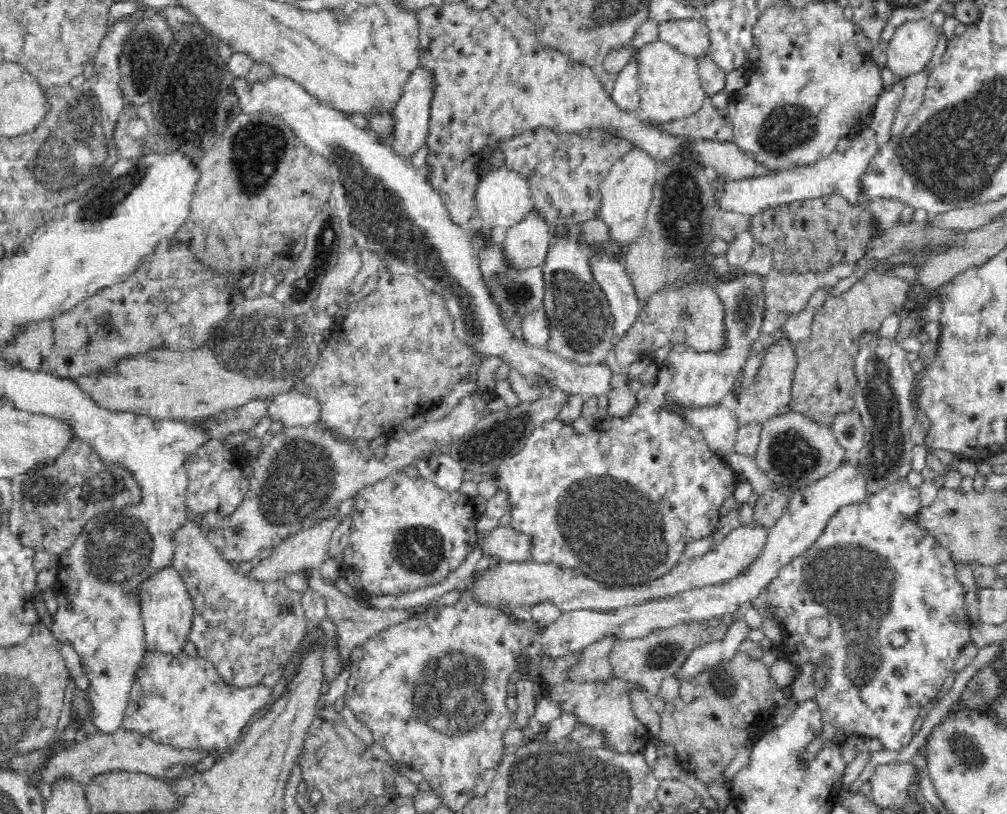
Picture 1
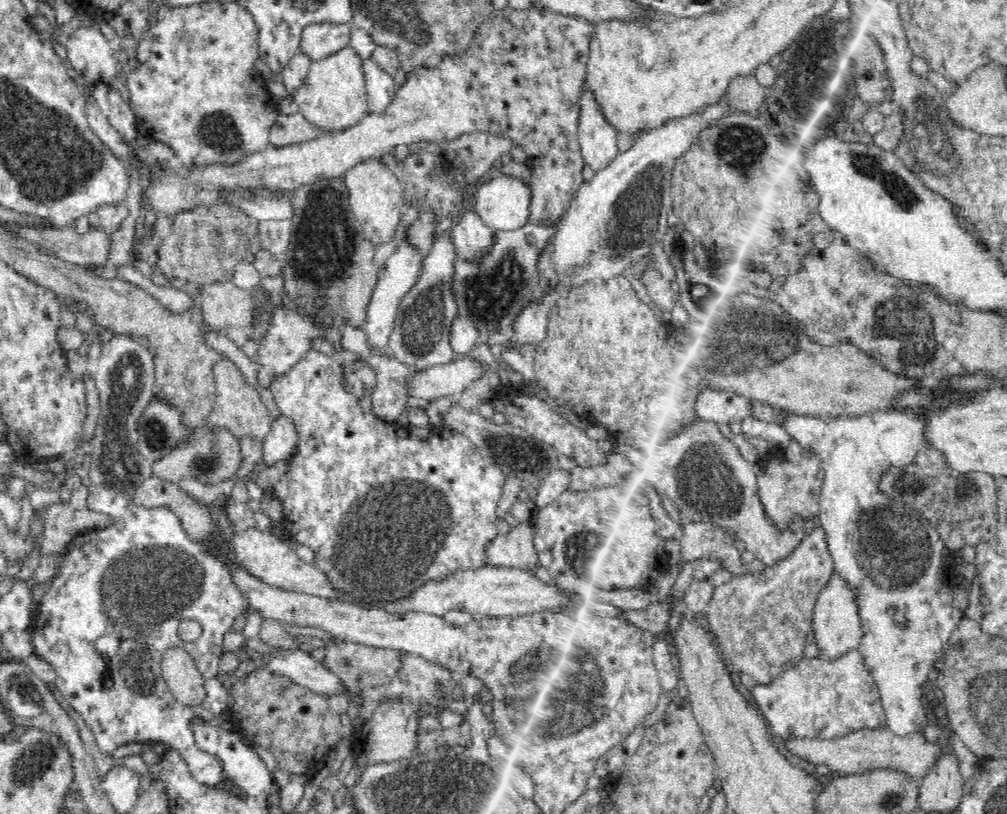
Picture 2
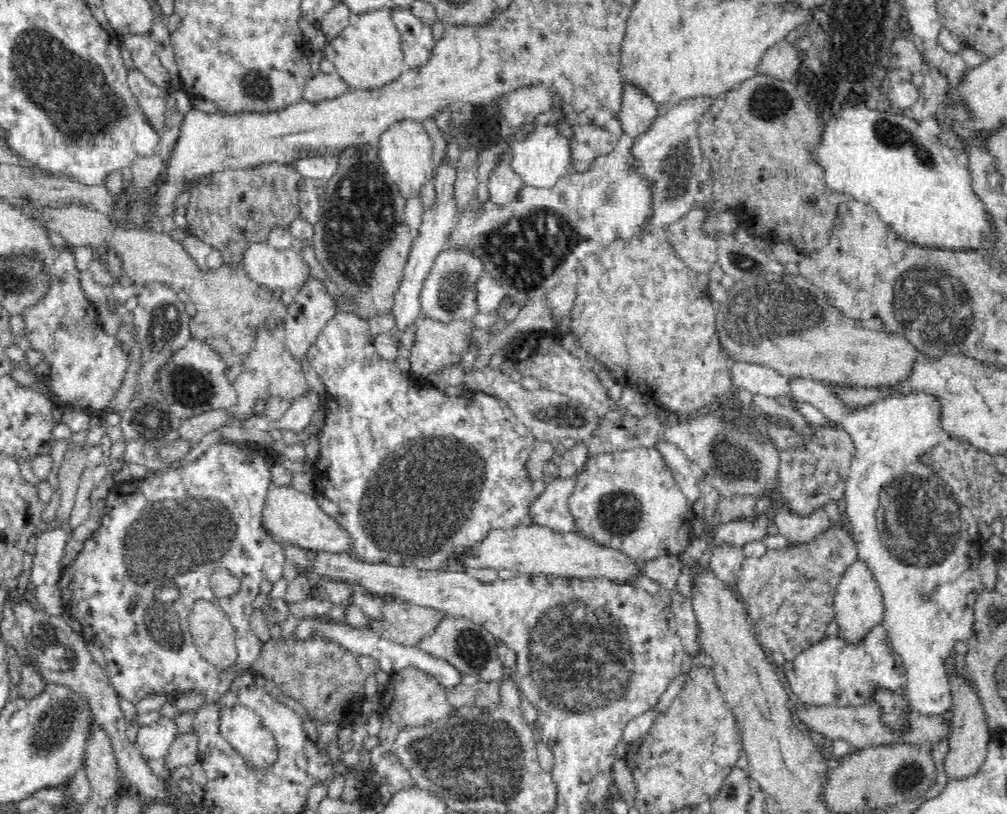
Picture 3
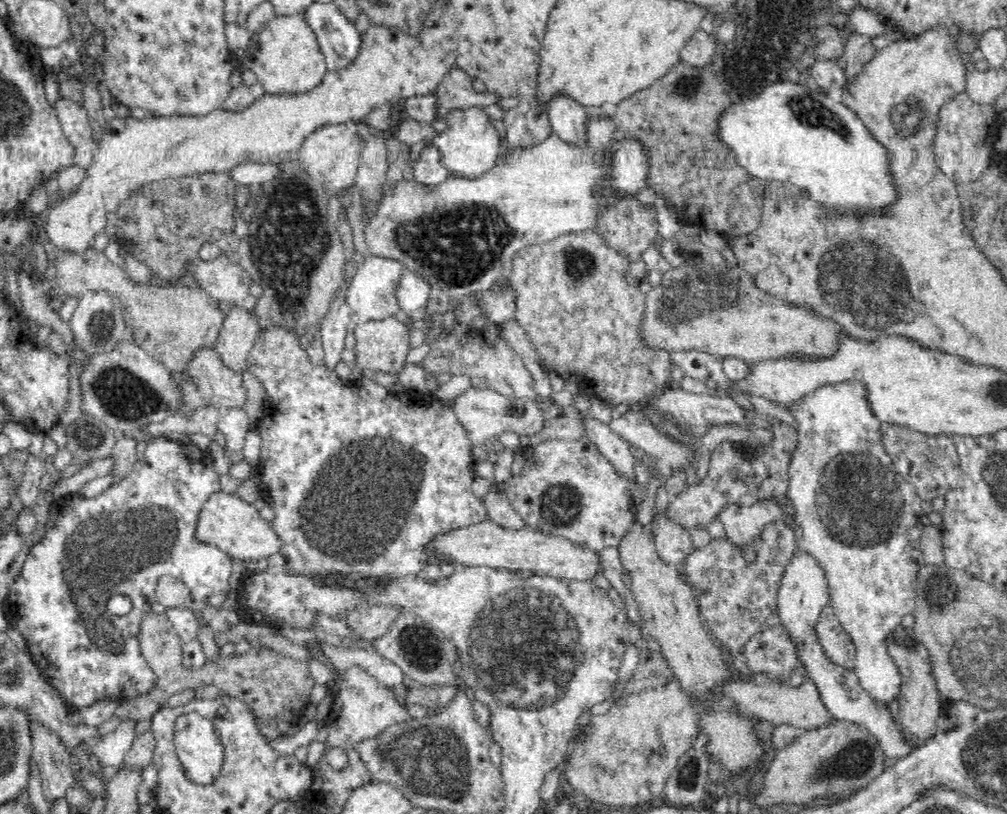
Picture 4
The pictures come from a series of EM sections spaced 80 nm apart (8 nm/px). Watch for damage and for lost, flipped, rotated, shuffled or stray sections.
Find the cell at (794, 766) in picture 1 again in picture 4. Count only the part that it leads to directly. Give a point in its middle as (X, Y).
(256, 778)

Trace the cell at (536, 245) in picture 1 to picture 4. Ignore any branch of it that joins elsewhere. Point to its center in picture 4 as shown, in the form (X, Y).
(429, 173)

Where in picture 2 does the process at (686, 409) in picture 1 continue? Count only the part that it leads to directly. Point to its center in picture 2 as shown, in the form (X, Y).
(281, 443)

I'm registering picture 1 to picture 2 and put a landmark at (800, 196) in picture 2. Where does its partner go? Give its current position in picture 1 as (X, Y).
(208, 201)

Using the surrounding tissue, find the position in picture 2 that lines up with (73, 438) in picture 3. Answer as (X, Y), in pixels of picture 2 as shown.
(41, 485)

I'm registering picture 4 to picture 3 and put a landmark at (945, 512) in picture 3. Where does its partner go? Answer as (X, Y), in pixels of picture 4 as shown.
(885, 489)

